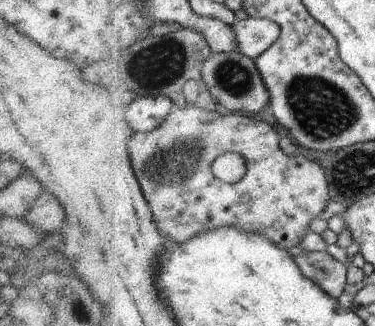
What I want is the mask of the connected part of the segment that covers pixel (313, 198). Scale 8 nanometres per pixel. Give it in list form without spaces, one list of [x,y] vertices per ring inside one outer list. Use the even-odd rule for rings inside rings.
[[[176,105],[170,117],[154,131],[136,132],[130,137],[131,155],[134,155],[134,169],[141,180],[146,199],[153,207],[154,219],[158,227],[169,239],[186,243],[194,237],[218,227],[242,227],[244,231],[254,231],[268,235],[280,247],[292,249],[302,245],[302,241],[312,235],[310,221],[322,219],[321,213],[333,200],[333,181],[328,179],[322,165],[300,153],[285,153],[280,147],[278,131],[254,115],[231,113],[220,115],[216,111],[200,107]],[[224,153],[242,153],[250,165],[246,179],[238,183],[224,183],[214,175],[214,161]]]

